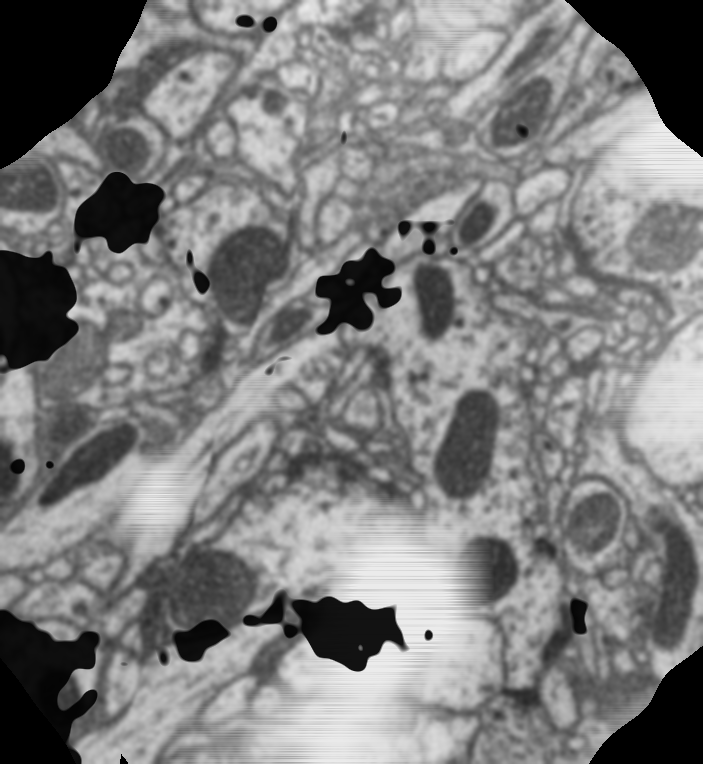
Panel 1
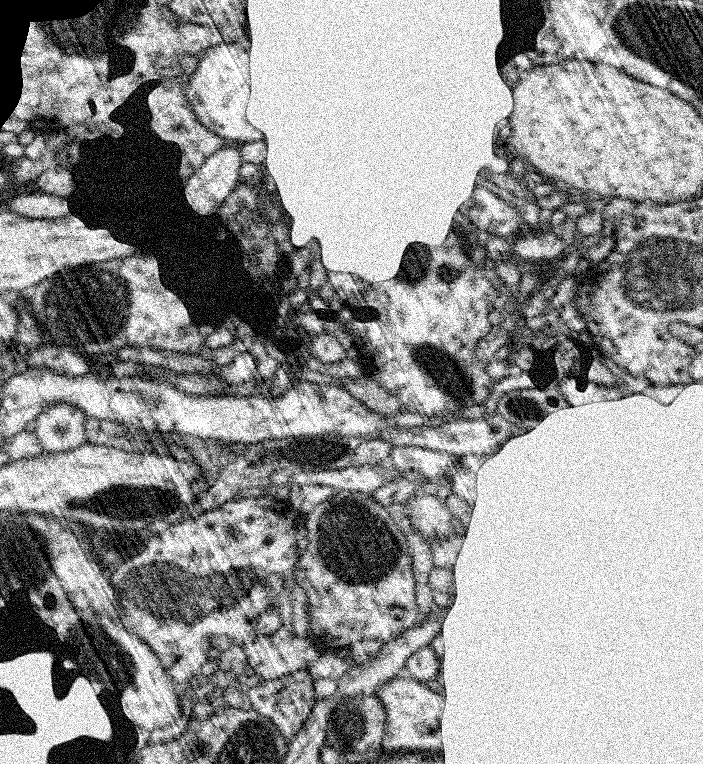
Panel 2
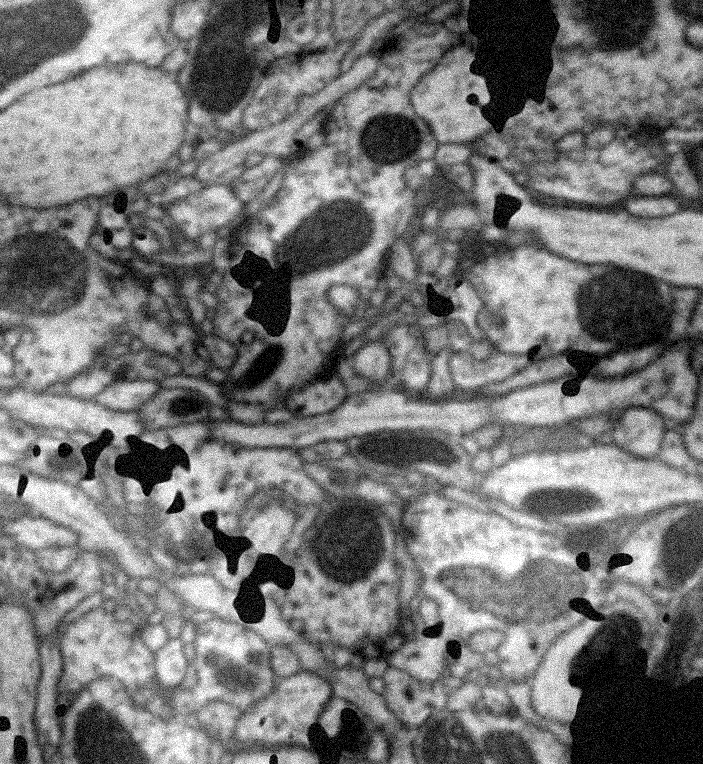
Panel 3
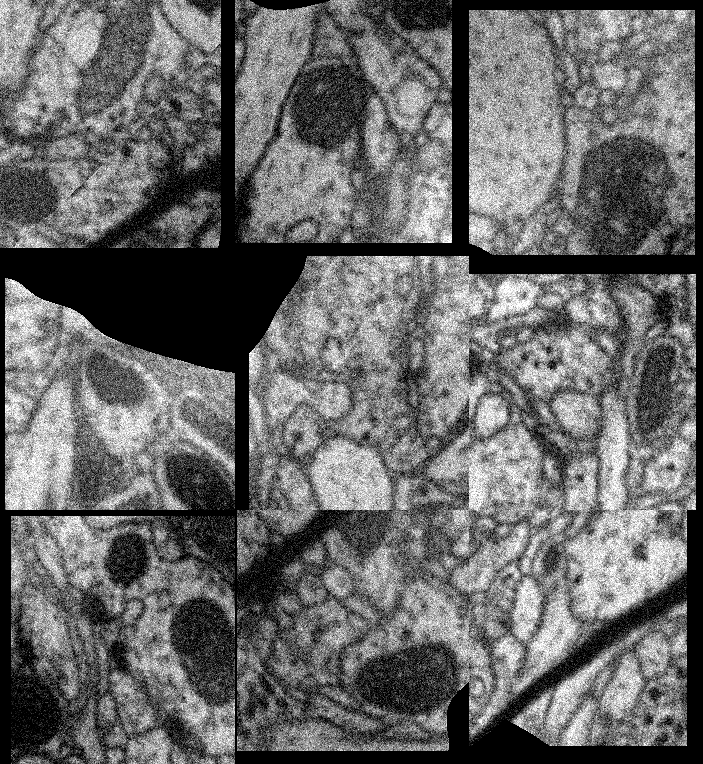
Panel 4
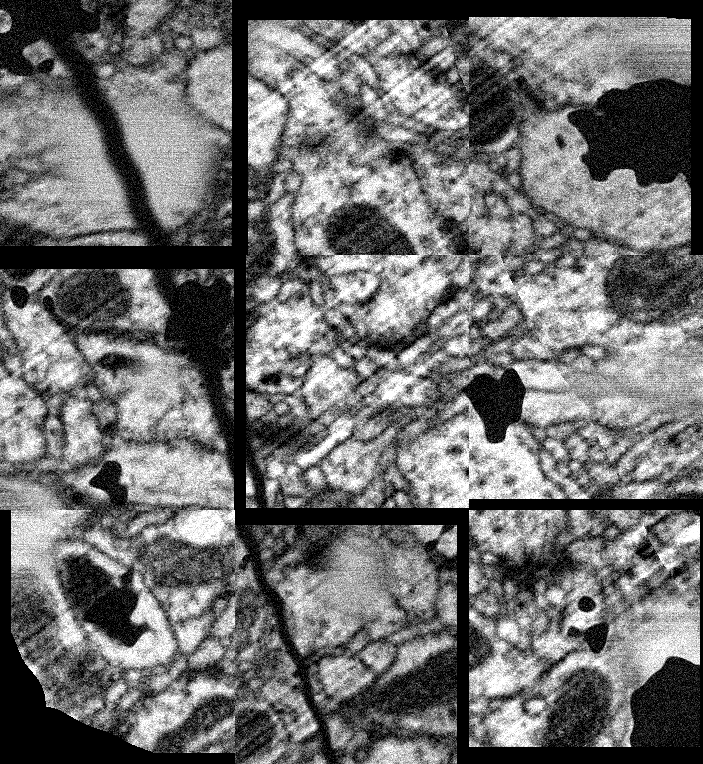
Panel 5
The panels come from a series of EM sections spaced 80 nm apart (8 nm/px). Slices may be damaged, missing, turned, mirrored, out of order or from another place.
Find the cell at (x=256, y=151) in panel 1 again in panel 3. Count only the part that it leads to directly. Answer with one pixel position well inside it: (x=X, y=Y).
(x=234, y=663)

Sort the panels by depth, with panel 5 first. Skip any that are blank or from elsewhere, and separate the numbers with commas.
5, 4, 3, 2, 1

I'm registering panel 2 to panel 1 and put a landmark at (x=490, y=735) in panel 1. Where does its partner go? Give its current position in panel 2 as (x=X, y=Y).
(x=209, y=11)

